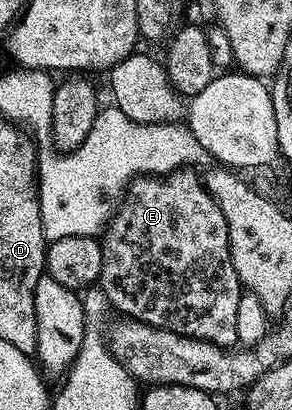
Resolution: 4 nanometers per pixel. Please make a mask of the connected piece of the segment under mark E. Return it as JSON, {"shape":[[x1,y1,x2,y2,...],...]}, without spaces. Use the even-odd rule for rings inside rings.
{"shape":[[180,170,178,172,169,172,166,176,145,176,135,180,128,186,127,191,119,205,118,212,111,217,111,223,102,233,101,243,103,245,103,265,97,284,102,288,103,293,110,301,112,309,124,317,139,320,142,324,157,326,165,330,173,330,182,336,192,336,198,340,208,340,222,348,232,349,239,344,237,338,237,302,241,295,241,285,239,275,231,261,231,247,229,246,229,234,227,233,227,223,225,214,217,206,217,202,207,189,203,187,203,181,198,175]]}

